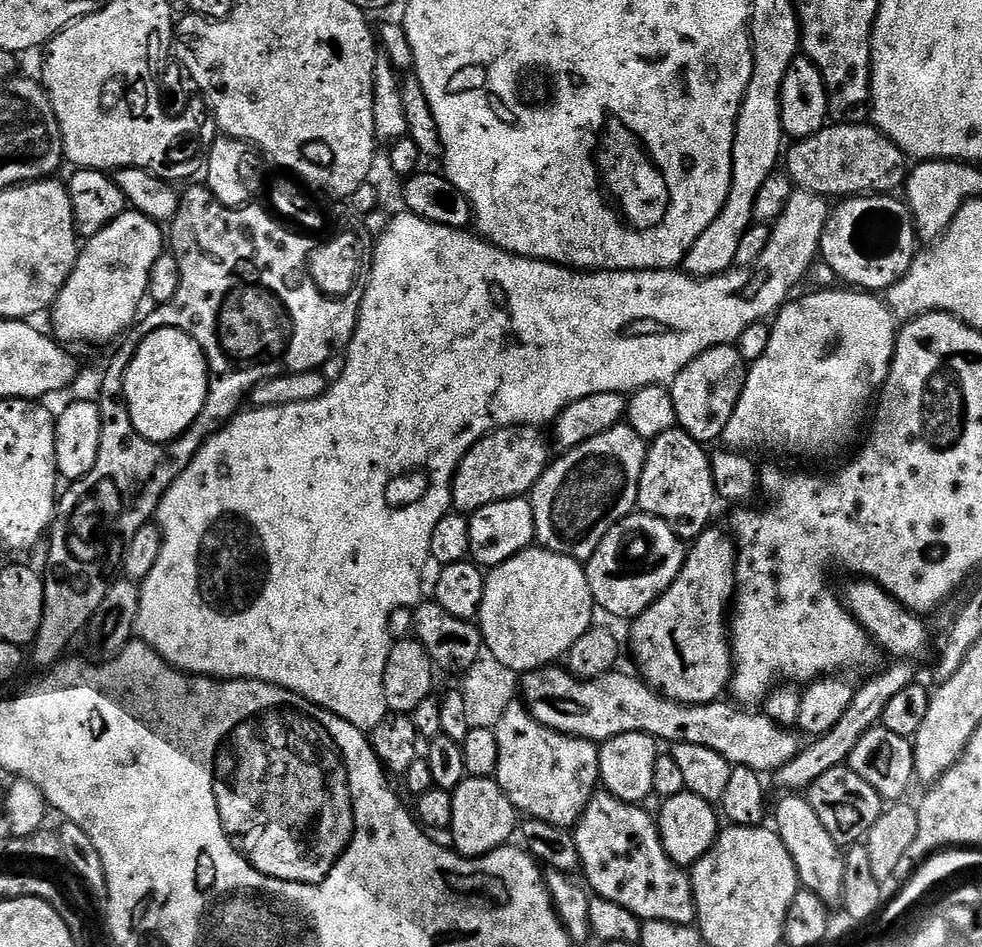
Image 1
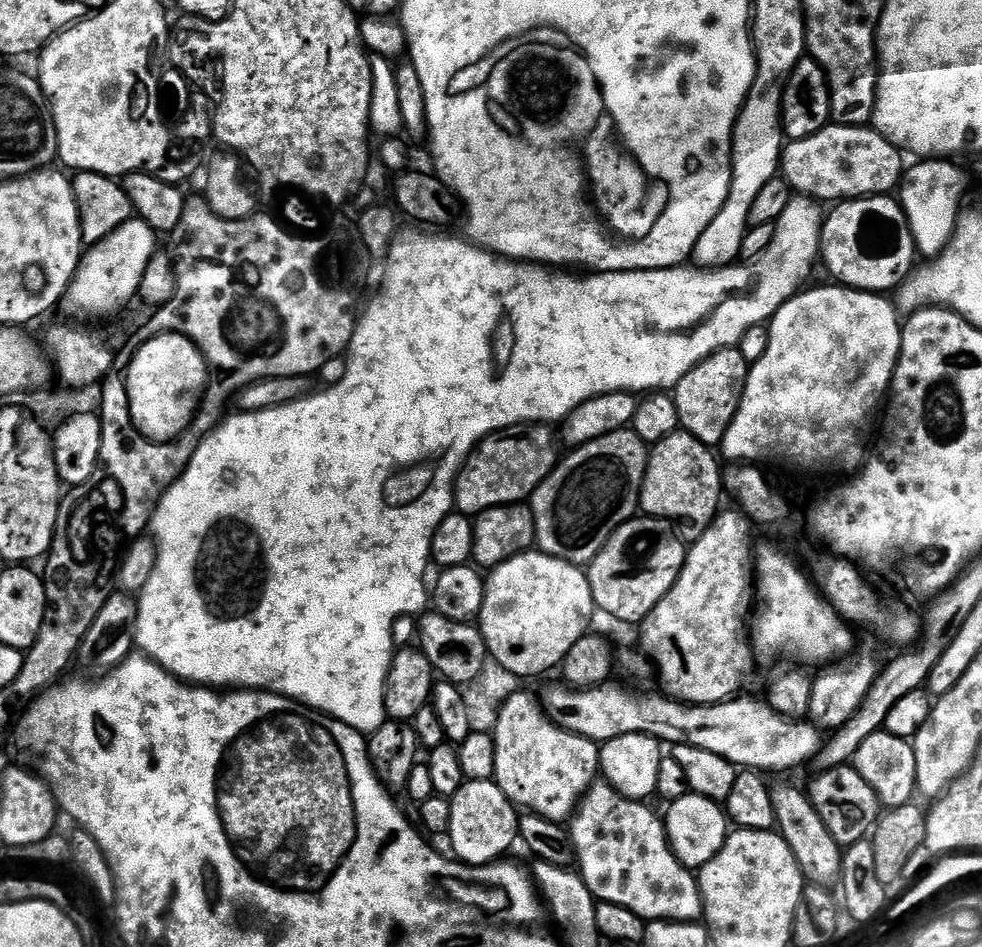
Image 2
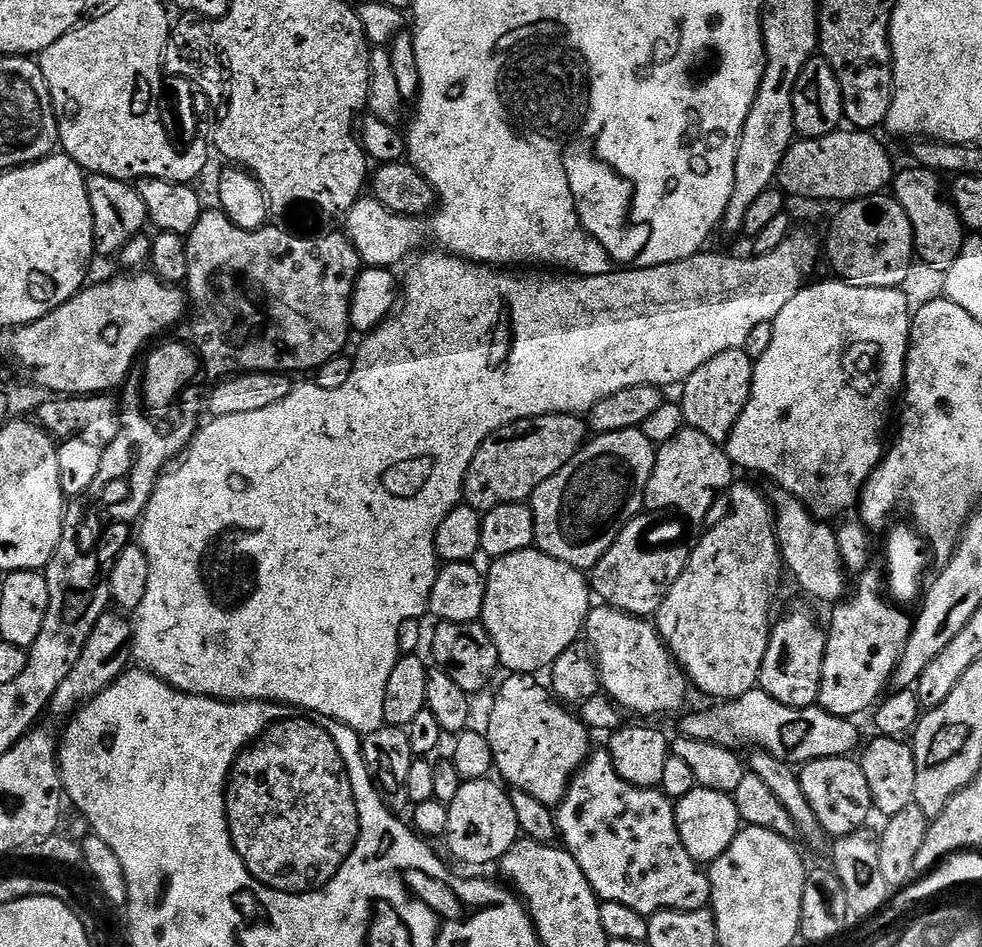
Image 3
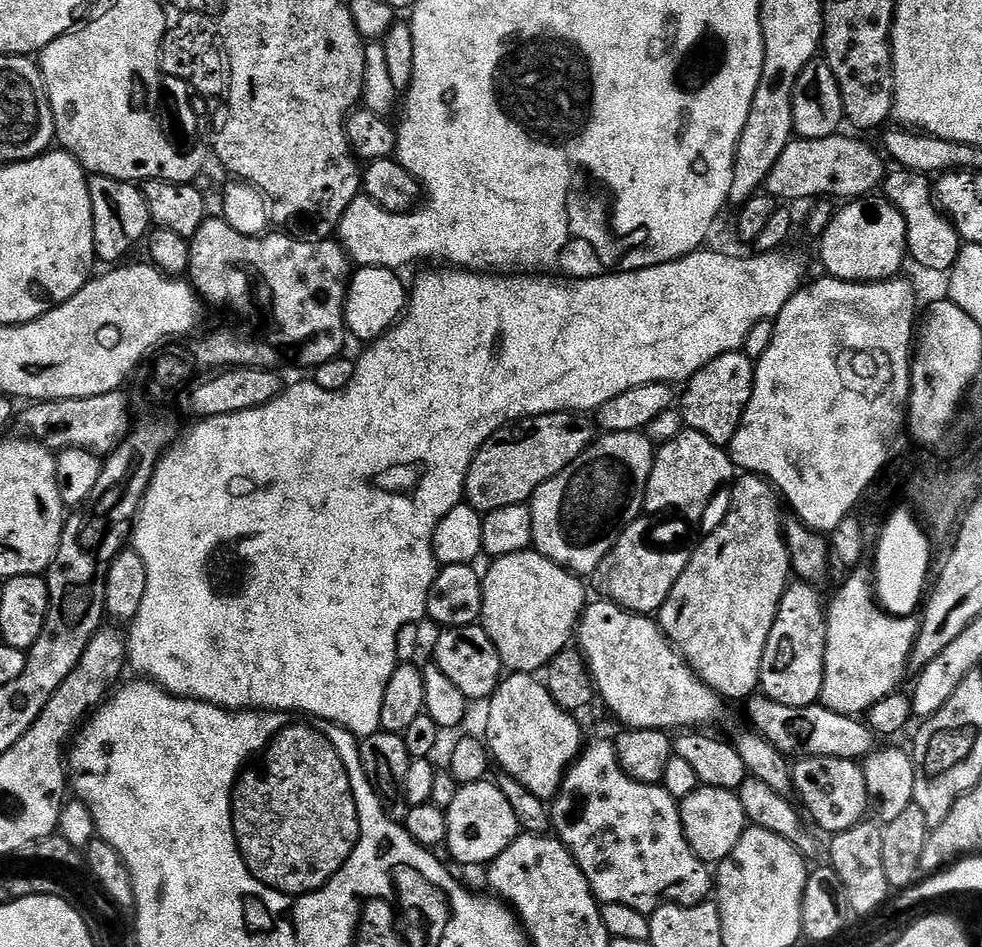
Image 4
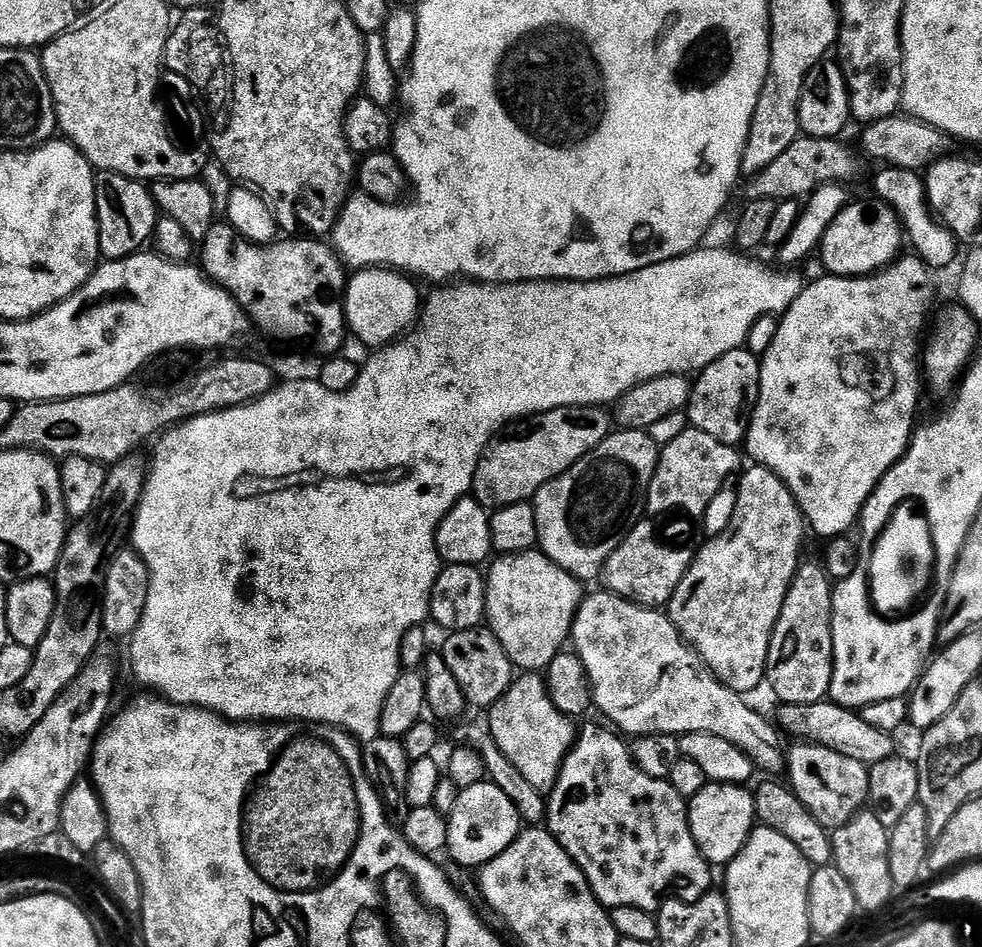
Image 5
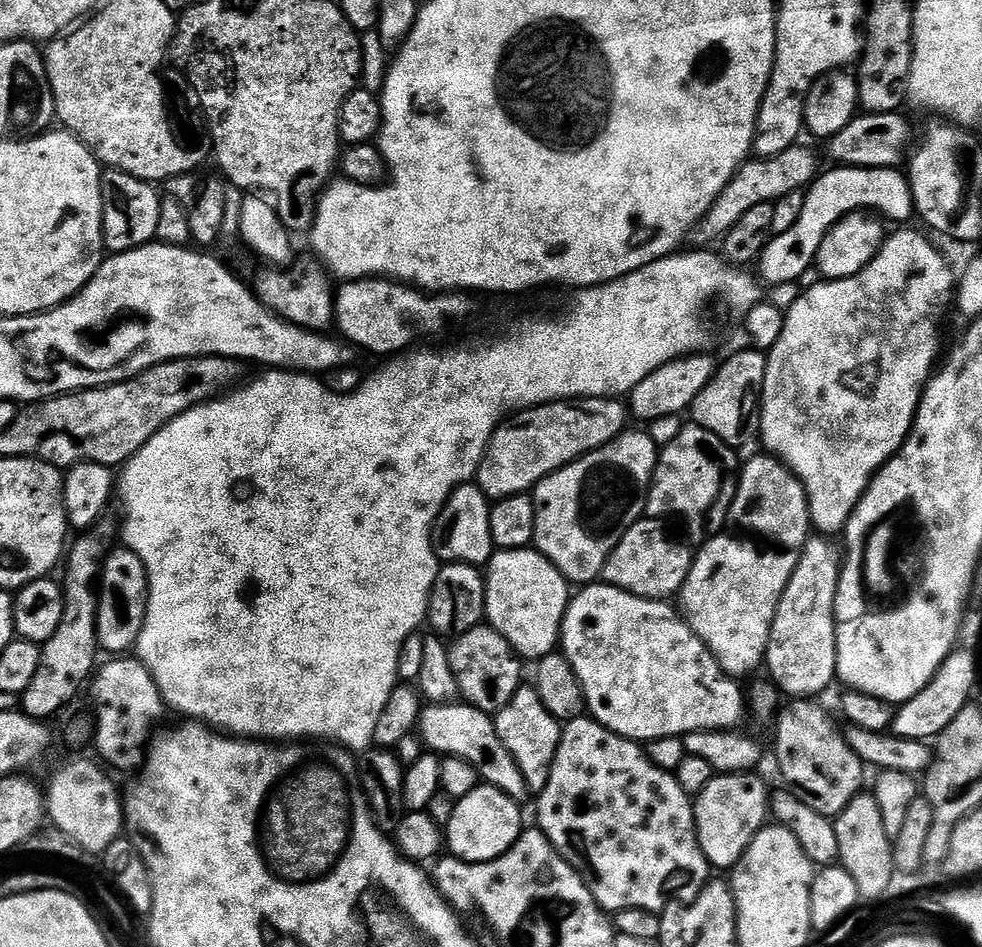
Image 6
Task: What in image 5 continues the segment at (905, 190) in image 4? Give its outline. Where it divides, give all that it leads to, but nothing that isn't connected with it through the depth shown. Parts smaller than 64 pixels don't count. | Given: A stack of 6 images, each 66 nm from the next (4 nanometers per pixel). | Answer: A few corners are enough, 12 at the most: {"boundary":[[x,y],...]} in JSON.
{"boundary":[[883,167],[877,199],[900,217],[930,270],[956,260],[958,241],[927,205],[915,169]]}

